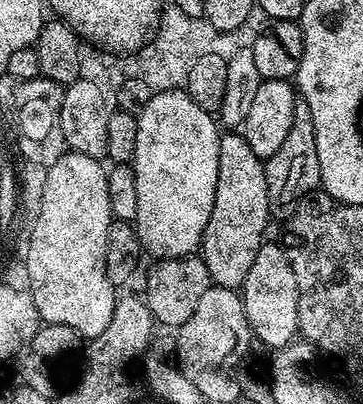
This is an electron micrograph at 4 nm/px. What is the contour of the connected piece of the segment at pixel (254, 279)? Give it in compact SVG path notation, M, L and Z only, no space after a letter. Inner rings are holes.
M265 243L260 247L249 266L249 275L243 280L241 296L247 321L258 344L260 341L268 345L269 350L276 351L296 340L299 331L297 275L293 275L293 263L289 263L289 255L282 244Z

